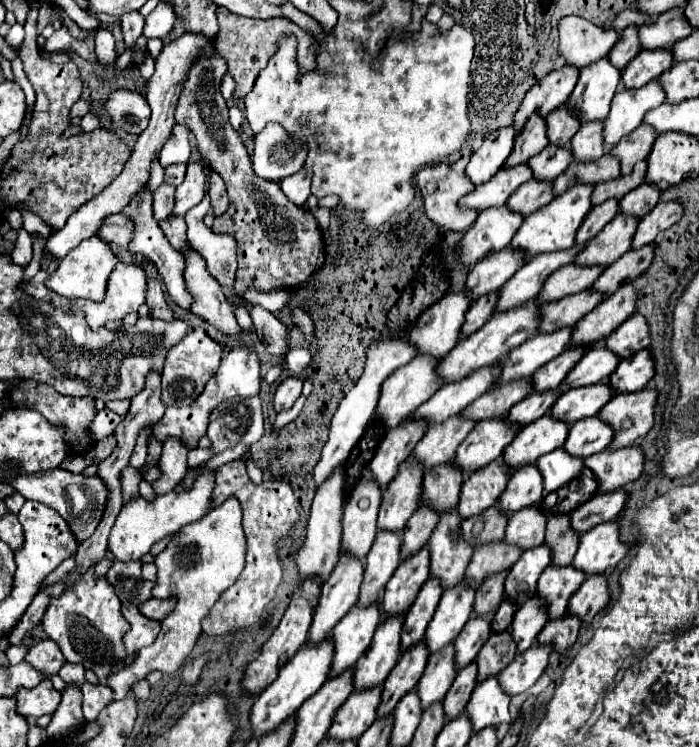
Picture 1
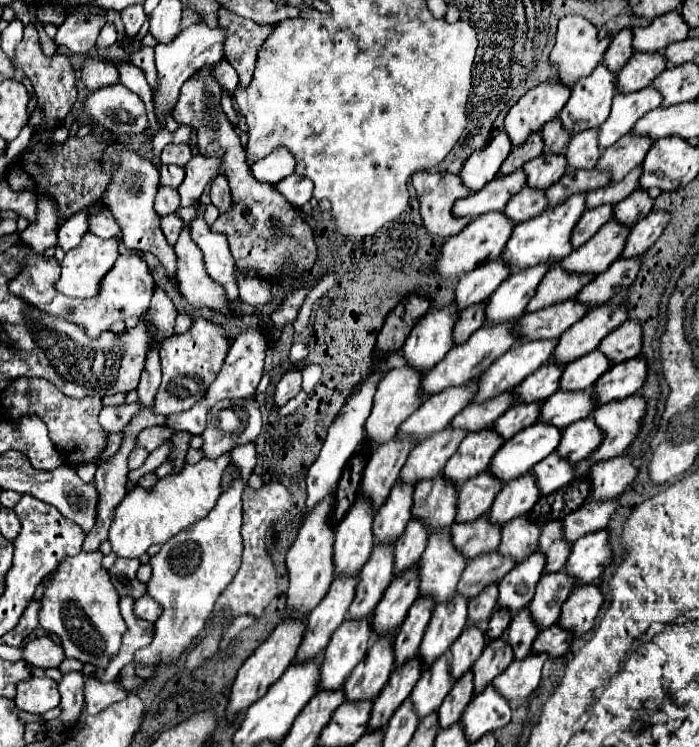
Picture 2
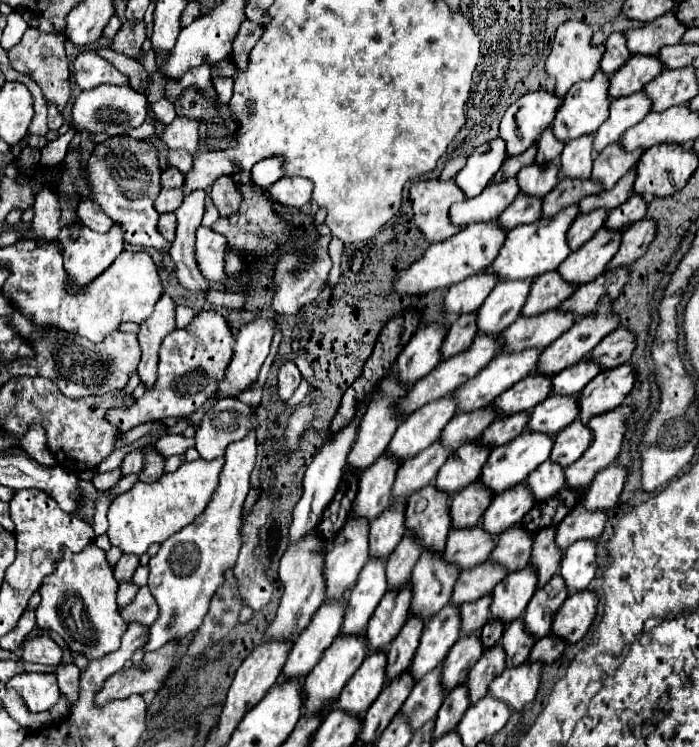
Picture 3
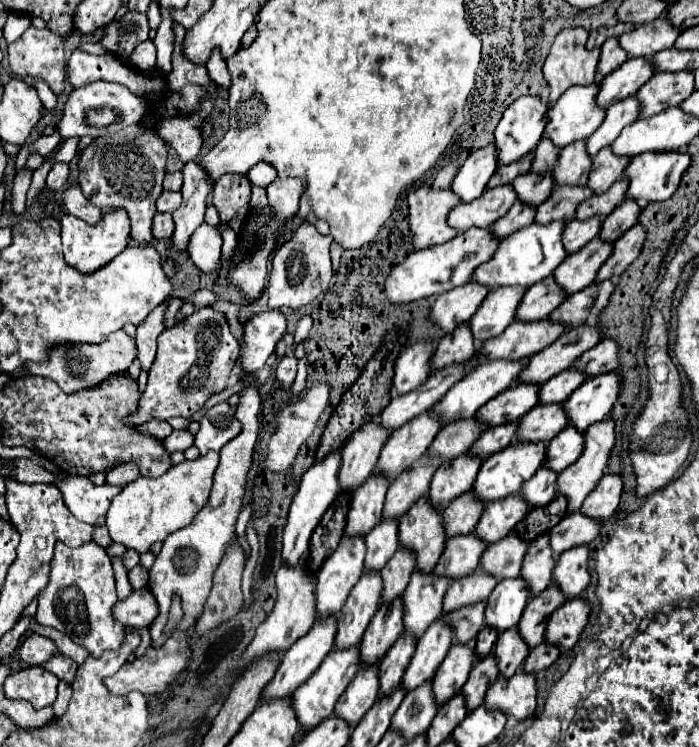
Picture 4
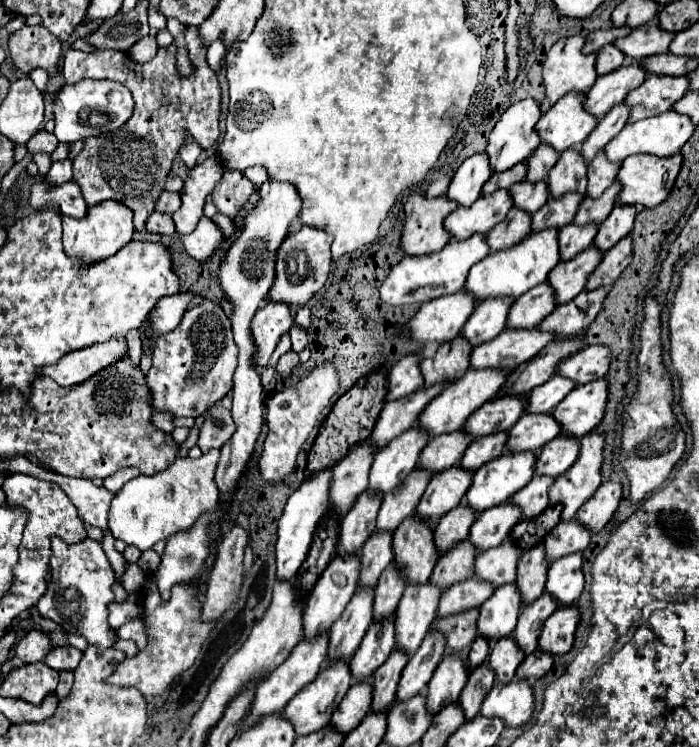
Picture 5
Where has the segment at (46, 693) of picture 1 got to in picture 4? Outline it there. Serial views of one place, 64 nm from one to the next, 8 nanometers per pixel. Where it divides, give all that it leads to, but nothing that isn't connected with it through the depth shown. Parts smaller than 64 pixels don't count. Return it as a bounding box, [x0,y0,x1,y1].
[4,666,58,710]

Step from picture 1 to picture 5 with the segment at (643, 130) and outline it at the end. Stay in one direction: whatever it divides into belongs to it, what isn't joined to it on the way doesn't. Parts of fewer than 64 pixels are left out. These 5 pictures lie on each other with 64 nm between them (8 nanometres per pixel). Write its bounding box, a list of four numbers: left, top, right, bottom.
[588,150,620,198]

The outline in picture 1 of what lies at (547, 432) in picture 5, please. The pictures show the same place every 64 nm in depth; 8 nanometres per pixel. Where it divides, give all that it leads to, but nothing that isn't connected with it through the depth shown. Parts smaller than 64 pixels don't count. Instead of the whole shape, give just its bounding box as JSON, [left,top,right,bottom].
[550,382,614,424]

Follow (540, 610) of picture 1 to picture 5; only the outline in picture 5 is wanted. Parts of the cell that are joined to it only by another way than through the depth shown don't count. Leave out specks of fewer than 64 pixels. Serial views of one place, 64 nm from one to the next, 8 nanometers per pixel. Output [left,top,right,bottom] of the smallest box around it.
[488,634,524,682]

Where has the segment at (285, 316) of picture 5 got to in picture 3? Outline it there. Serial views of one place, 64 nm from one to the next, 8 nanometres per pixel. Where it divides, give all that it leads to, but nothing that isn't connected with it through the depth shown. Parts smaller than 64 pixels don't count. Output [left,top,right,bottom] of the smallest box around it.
[214,318,276,400]

